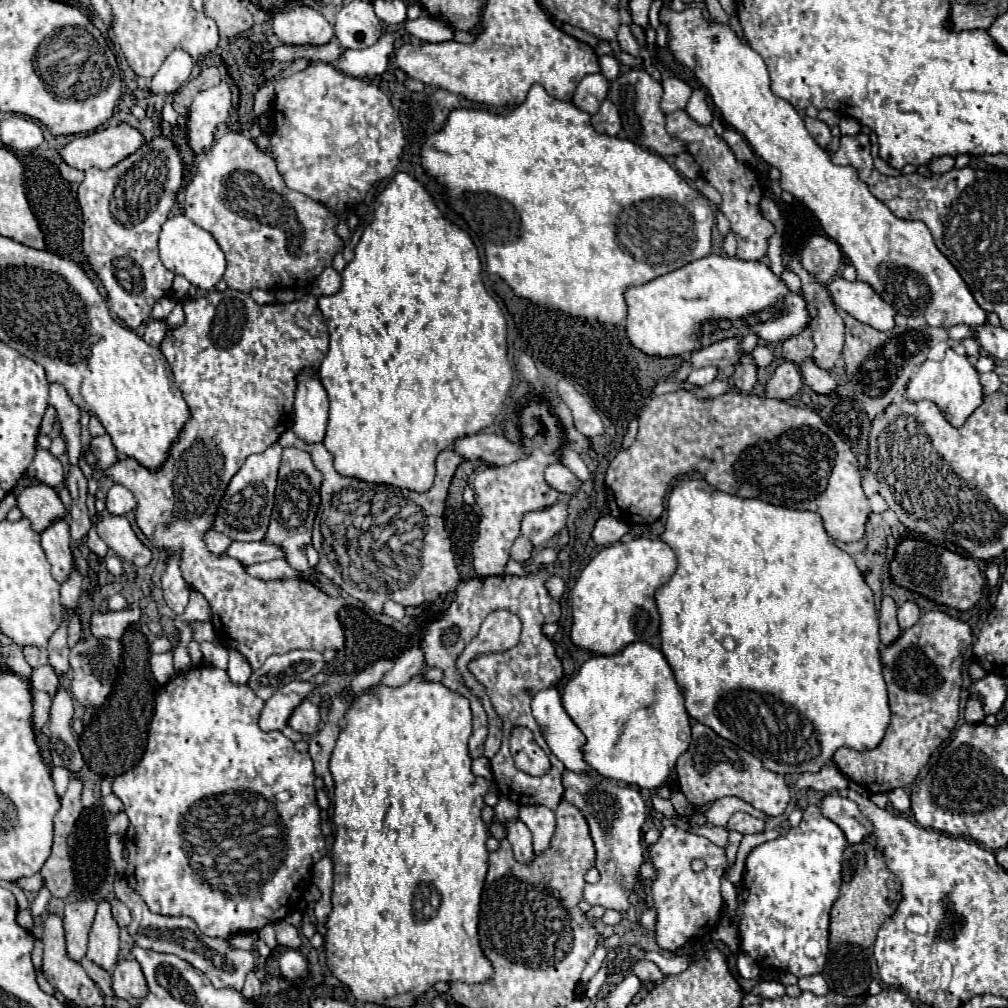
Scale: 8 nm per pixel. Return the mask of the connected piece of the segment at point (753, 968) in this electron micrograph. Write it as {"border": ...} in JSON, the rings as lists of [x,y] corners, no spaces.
{"border":[[[740,953],[738,955],[738,971],[742,977],[746,979],[758,979],[760,977],[760,967],[758,963],[754,963],[754,959],[750,959],[748,955]]]}

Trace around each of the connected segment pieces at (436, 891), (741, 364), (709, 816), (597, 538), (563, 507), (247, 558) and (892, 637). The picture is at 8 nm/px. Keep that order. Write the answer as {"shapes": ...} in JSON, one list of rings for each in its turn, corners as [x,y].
{"shapes":[[[[414,675],[400,687],[374,687],[366,695],[354,699],[344,715],[344,729],[338,735],[330,767],[336,783],[334,797],[334,823],[336,841],[332,847],[334,863],[334,887],[332,887],[332,913],[328,917],[326,959],[334,975],[346,983],[358,1001],[370,1001],[386,1007],[410,1007],[424,991],[438,981],[464,981],[482,983],[492,977],[492,963],[484,957],[478,945],[478,913],[480,893],[488,871],[488,827],[480,819],[484,807],[484,795],[490,791],[490,781],[472,773],[472,757],[468,753],[468,739],[472,735],[472,711],[470,701],[456,691],[450,691],[440,681],[428,681],[424,675]]],[[[748,335],[744,339],[740,339],[740,361],[736,363],[736,371],[732,375],[734,379],[734,387],[742,393],[750,393],[756,383],[758,383],[758,365],[752,359],[752,349],[758,345],[758,337],[756,335]]],[[[722,797],[722,799],[718,799],[718,801],[710,807],[710,811],[704,813],[704,817],[706,817],[706,821],[708,821],[710,825],[714,825],[714,827],[726,827],[730,815],[736,813],[736,811],[744,811],[744,813],[750,813],[750,815],[754,815],[754,817],[768,819],[768,817],[762,815],[760,811],[756,811],[750,803],[746,803],[746,801],[738,799],[738,797]]],[[[604,515],[596,521],[596,527],[592,531],[592,539],[596,545],[612,545],[622,539],[622,535],[628,533],[628,525],[614,519],[612,515]]],[[[554,503],[550,507],[528,511],[522,517],[522,535],[536,547],[544,547],[556,533],[560,533],[568,519],[568,503]]],[[[256,541],[256,543],[232,543],[224,551],[224,555],[238,559],[242,565],[252,565],[252,563],[262,563],[262,561],[284,557],[280,547],[264,543],[264,541]]],[[[884,597],[880,605],[880,639],[884,647],[894,643],[900,635],[902,635],[902,629],[898,627],[898,621],[896,621],[896,603],[892,601],[892,597]]]]}

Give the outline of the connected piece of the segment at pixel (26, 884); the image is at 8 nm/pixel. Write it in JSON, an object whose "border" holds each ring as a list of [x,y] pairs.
{"border":[[[34,873],[34,875],[30,875],[30,877],[18,879],[16,885],[22,887],[22,889],[28,889],[28,891],[38,891],[38,889],[42,889],[44,881],[42,881],[42,875],[40,875],[40,873]]]}

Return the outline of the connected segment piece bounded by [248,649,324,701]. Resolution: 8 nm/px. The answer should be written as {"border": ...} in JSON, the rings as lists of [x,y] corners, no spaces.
{"border":[[[288,651],[286,655],[270,655],[258,671],[252,671],[248,685],[260,699],[270,699],[278,685],[286,685],[294,679],[308,681],[324,667],[324,657],[318,651]]]}

